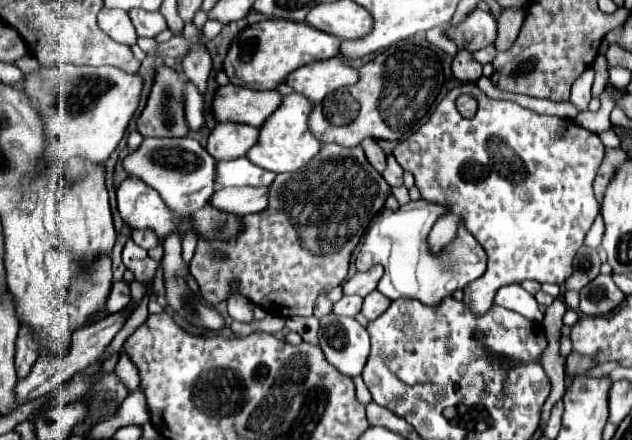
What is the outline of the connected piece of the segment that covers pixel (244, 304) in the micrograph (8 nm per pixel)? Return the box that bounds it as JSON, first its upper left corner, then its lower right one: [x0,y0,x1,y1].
[227,295,253,323]

